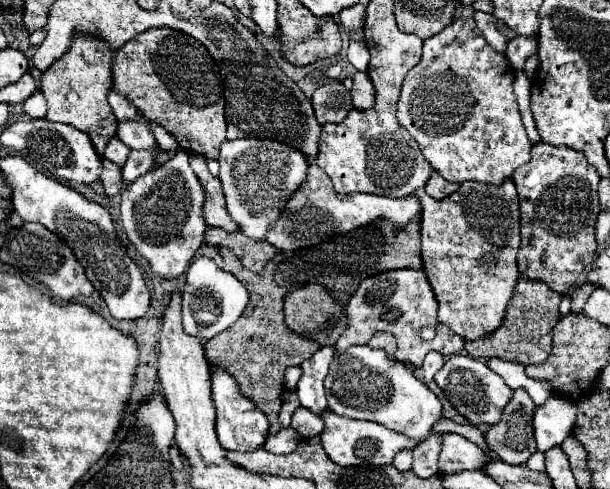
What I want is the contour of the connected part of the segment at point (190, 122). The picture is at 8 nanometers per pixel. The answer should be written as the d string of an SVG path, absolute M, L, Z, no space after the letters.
M167 27L147 29L117 51L111 73L113 89L125 95L145 119L171 131L189 153L219 159L227 125L223 81L213 57L197 39Z

